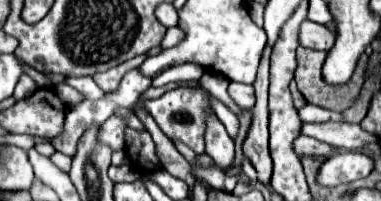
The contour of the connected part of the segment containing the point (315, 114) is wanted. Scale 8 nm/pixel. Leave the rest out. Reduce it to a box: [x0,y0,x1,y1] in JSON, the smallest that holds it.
[297,104,345,122]

